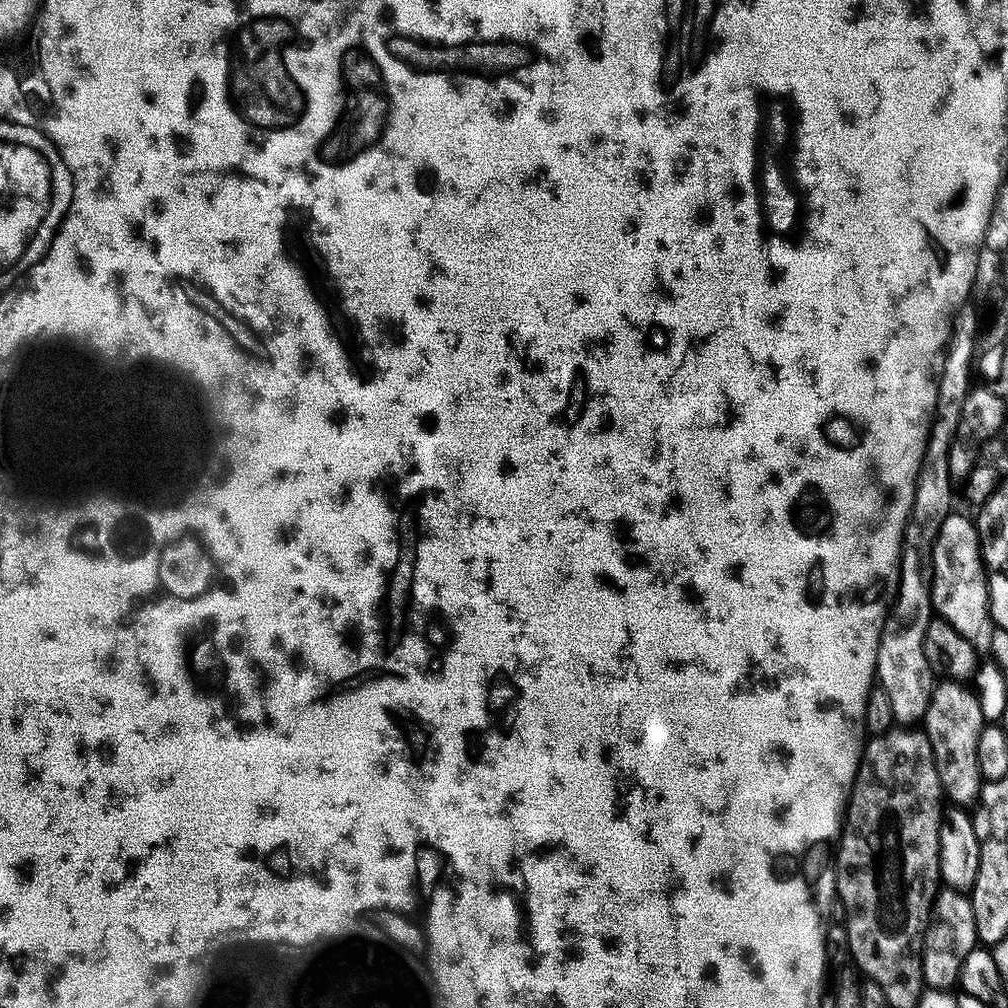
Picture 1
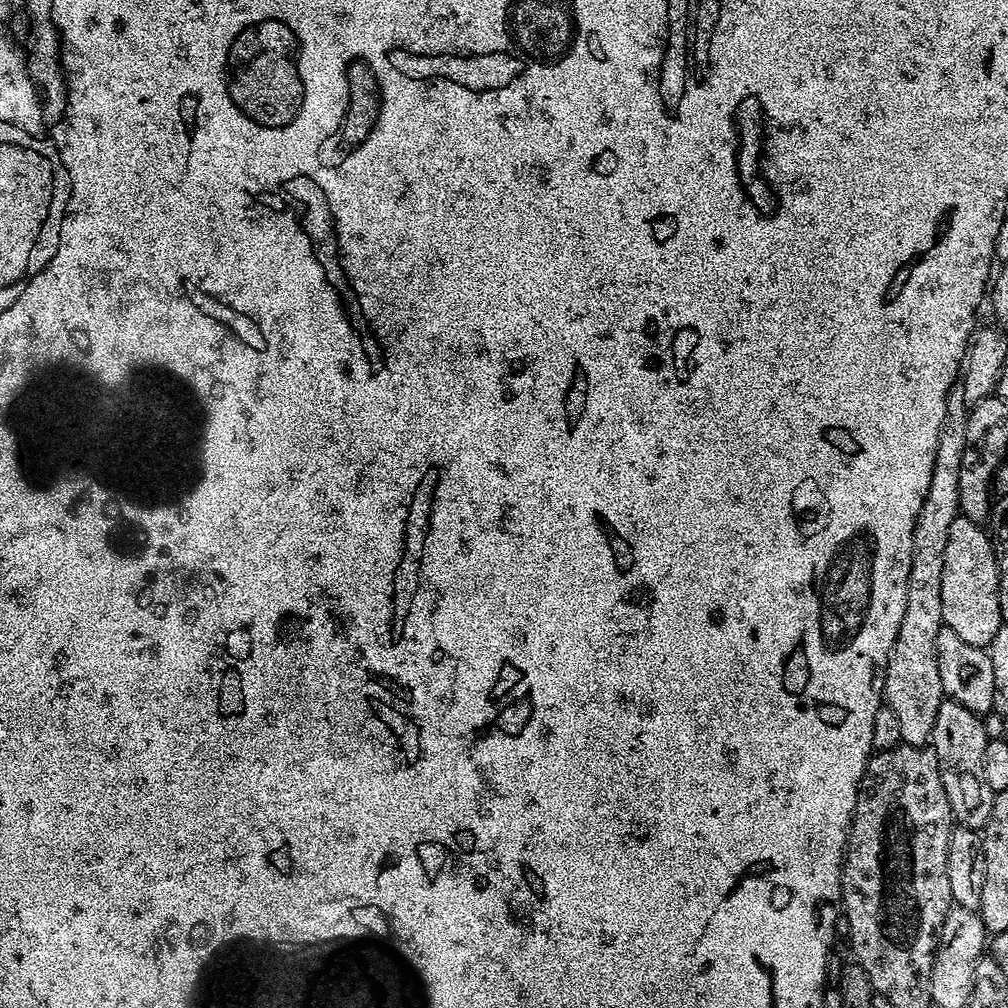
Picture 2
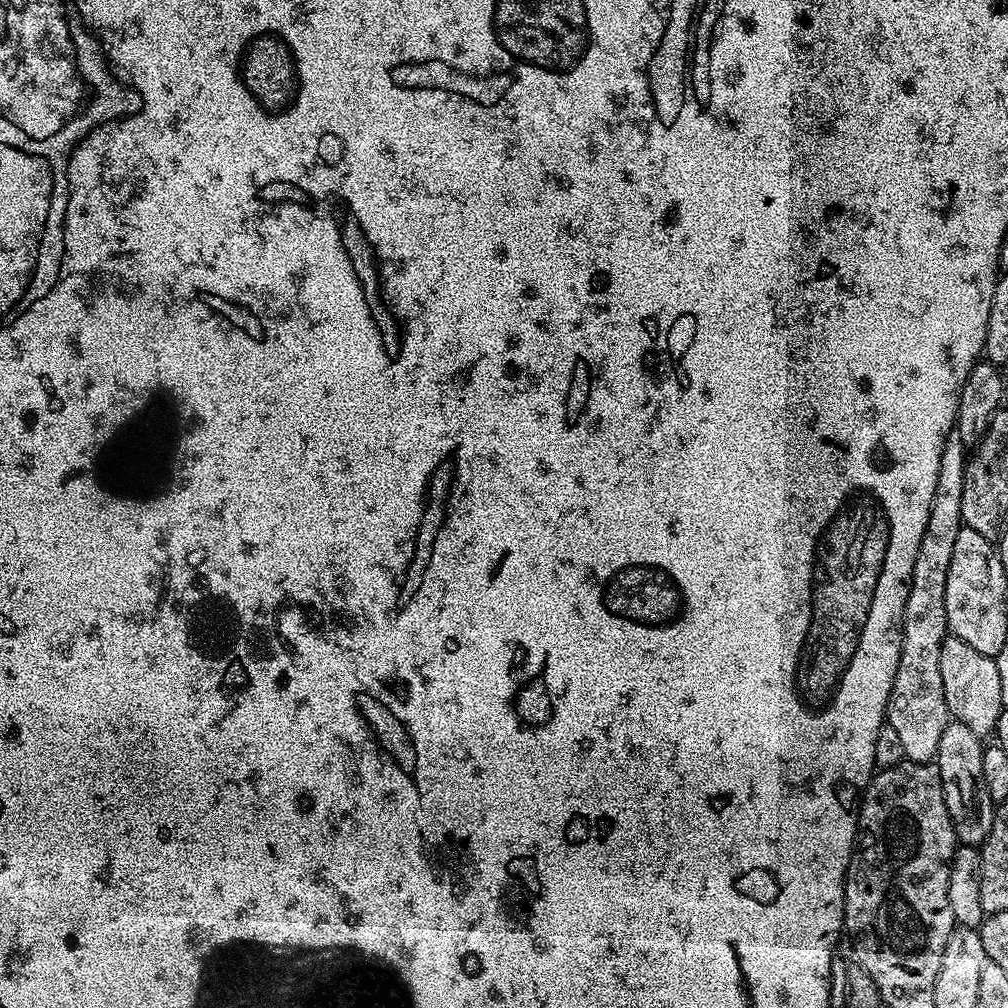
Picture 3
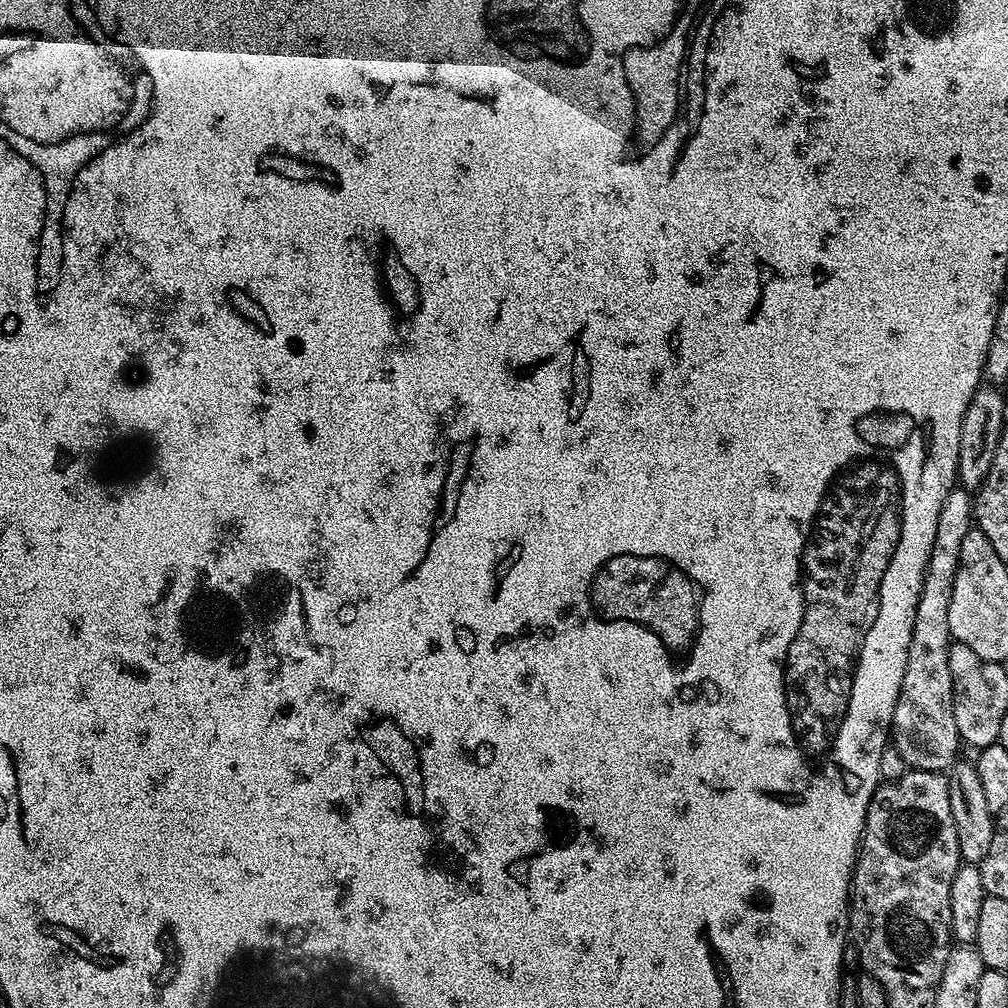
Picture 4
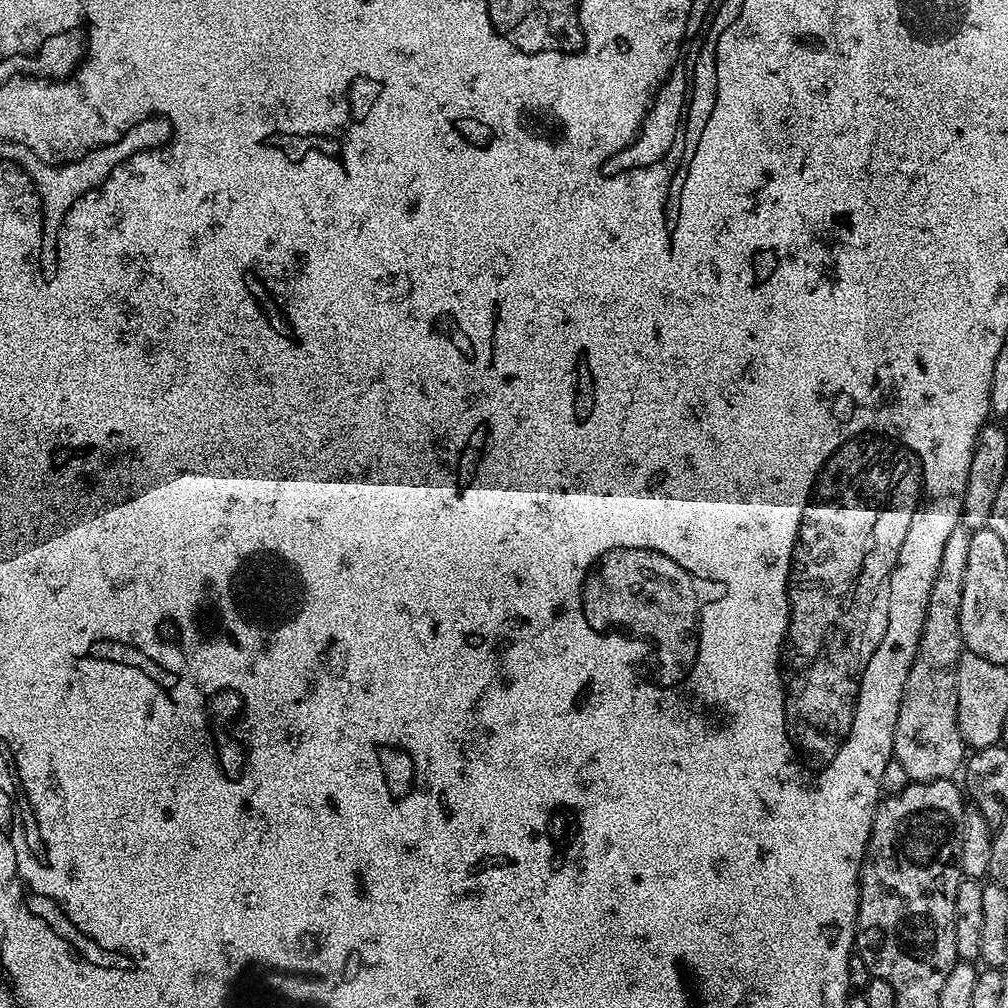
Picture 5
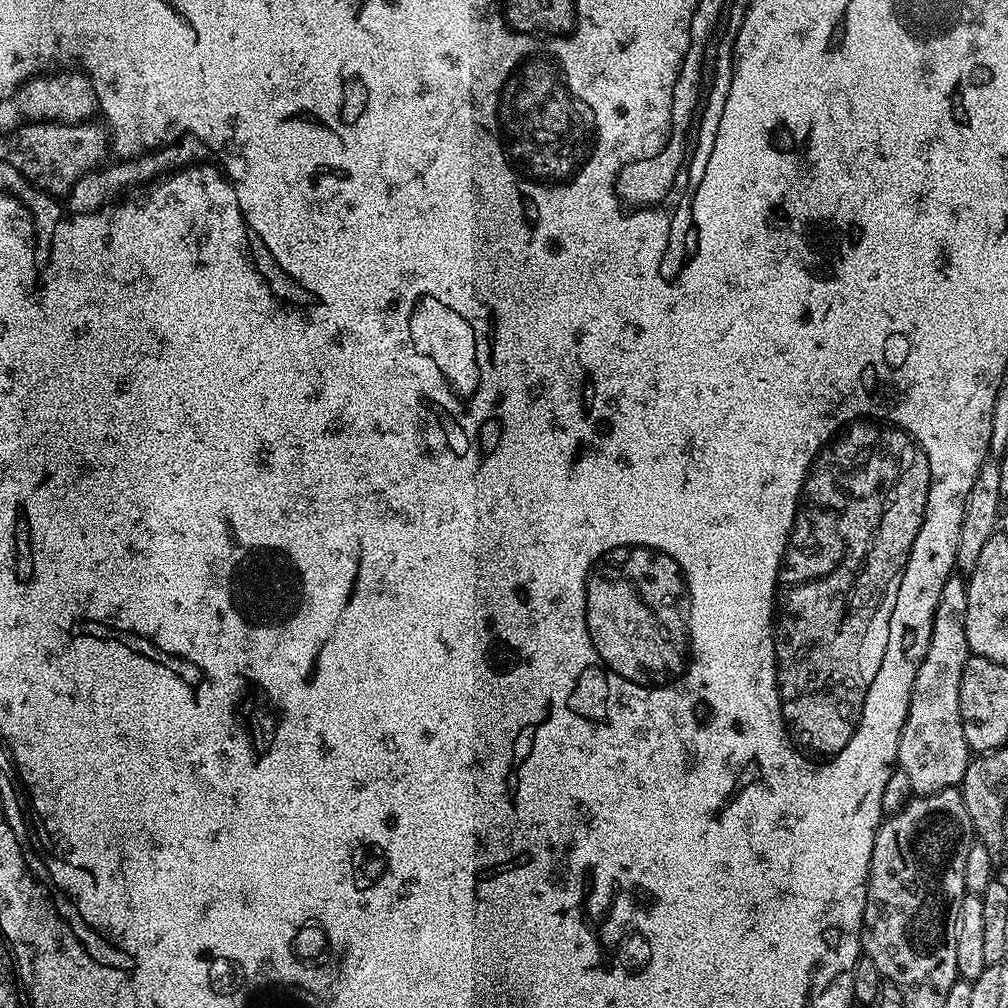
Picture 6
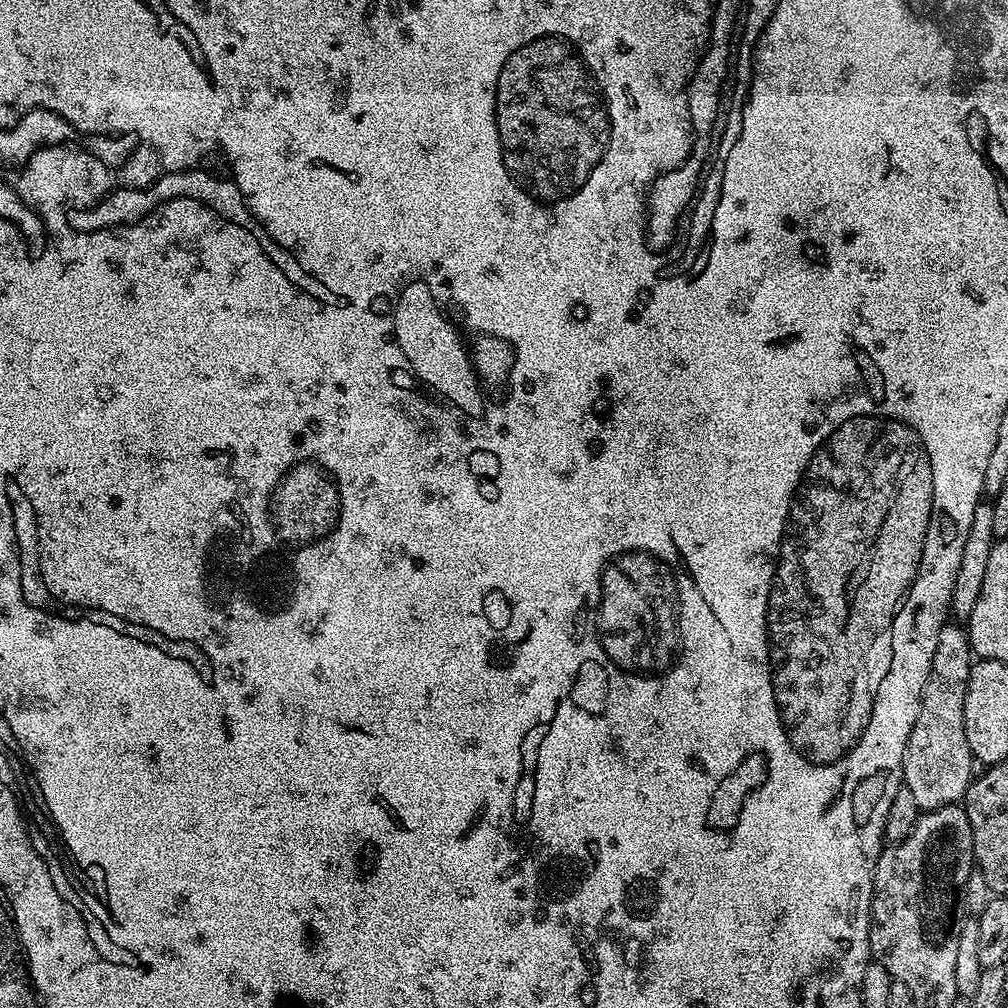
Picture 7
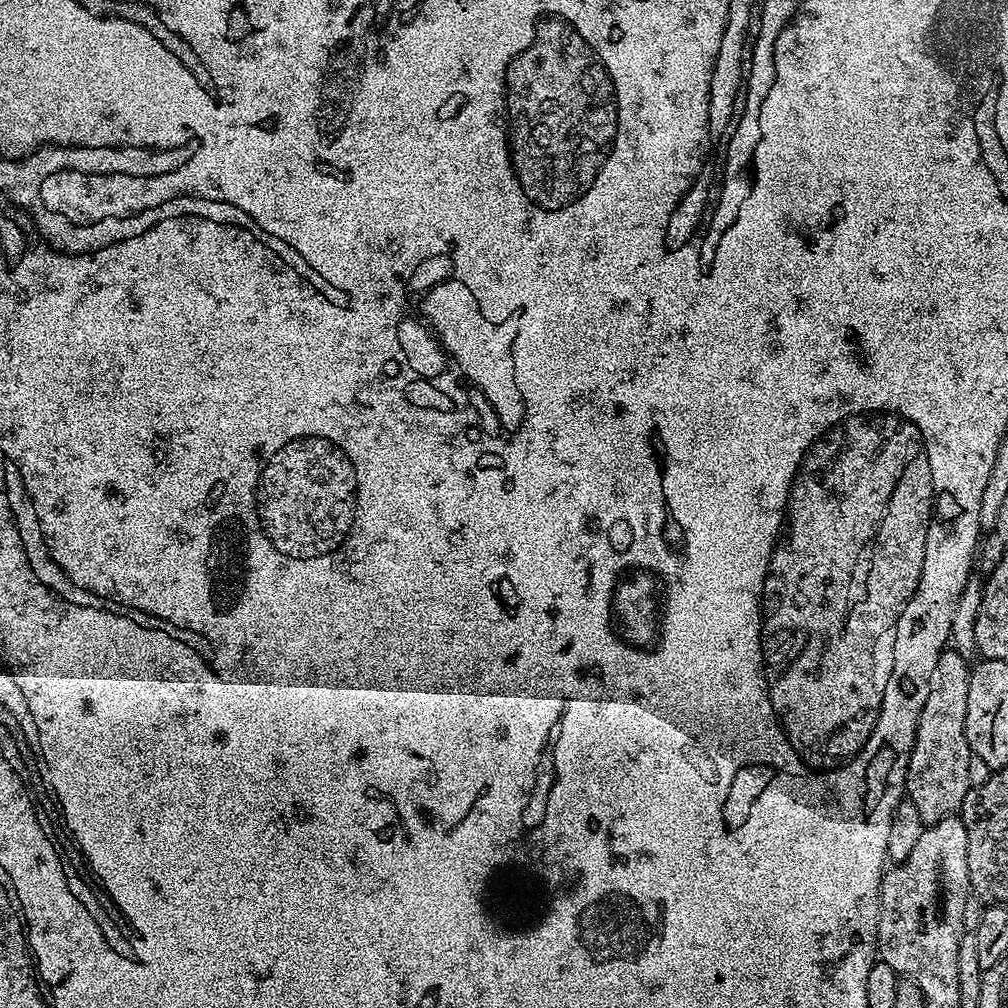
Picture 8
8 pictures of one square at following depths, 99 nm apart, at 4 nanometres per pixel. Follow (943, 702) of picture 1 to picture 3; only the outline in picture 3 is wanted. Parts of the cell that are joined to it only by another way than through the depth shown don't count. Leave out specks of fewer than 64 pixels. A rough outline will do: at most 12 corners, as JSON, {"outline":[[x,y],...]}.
{"outline":[[949,719],[938,741],[946,810],[964,846],[983,845],[994,802],[982,737]]}

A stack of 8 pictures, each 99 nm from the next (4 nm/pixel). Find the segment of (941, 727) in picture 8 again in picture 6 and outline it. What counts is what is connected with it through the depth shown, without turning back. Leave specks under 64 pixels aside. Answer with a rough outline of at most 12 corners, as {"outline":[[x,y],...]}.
{"outline":[[968,585],[934,610],[896,759],[916,796],[960,785]]}

